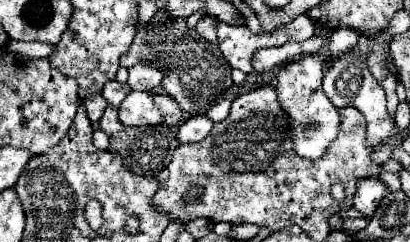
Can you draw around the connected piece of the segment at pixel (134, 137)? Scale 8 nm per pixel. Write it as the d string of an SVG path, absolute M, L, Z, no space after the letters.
M107 105L99 123L111 141L109 149L119 153L123 157L123 165L127 165L127 169L135 175L145 175L145 177L159 175L163 169L167 169L167 165L173 157L173 151L179 147L179 141L175 137L177 127L169 127L169 125L161 123L161 125L149 125L147 129L127 129L125 125L119 125L117 107L113 107L113 105Z

